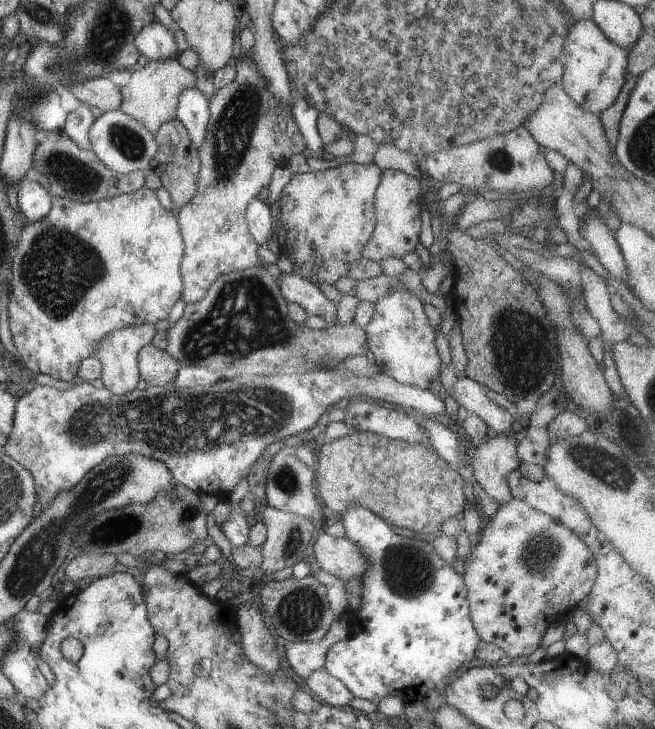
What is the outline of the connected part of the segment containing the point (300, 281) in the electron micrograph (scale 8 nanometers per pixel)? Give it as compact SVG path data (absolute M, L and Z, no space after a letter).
M283 273L283 280L278 282L281 296L287 303L301 306L309 318L317 318L335 325L336 305L328 300L311 281L298 275Z

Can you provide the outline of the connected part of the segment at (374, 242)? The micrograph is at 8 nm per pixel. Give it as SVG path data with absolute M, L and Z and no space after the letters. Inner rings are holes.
M383 170L379 185L373 192L372 206L375 225L371 230L371 236L361 248L361 259L373 262L388 256L401 259L402 256L413 253L420 234L420 212L423 198L424 184L422 181L399 170Z

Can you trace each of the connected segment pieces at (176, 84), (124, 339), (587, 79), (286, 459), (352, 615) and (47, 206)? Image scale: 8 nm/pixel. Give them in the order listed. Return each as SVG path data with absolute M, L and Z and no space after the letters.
M167 58L161 62L149 60L143 68L134 68L131 74L126 75L126 81L120 84L121 104L118 110L141 122L151 134L155 135L161 124L176 119L175 110L179 92L183 88L195 87L195 84L193 72L182 68L176 58Z
M141 324L137 327L128 326L121 329L107 332L103 338L97 340L97 346L93 350L92 355L97 356L99 364L101 364L100 379L104 388L107 388L111 394L115 396L123 396L129 390L136 388L140 376L137 367L137 354L143 346L150 345L151 338L154 336L154 324Z
M579 19L571 22L562 54L565 64L559 84L567 97L582 110L595 115L609 109L624 83L627 50L610 42L591 19Z
M295 443L280 450L273 456L267 472L267 483L265 484L265 495L268 506L276 510L293 513L303 518L309 518L311 524L319 527L324 520L329 520L328 515L316 500L312 487L314 483L314 472L312 468L302 464L295 456Z
M349 506L341 512L340 521L346 538L361 548L369 568L363 574L359 608L346 608L346 617L352 622L349 636L329 648L323 669L343 682L353 697L379 703L385 696L395 696L403 703L420 701L427 711L437 710L445 705L444 688L449 683L448 674L476 656L481 642L470 619L463 577L435 553L430 539L415 537L410 540L397 536L391 526L363 506Z
M23 178L17 192L17 205L20 214L28 222L40 220L51 209L51 196L35 180Z

